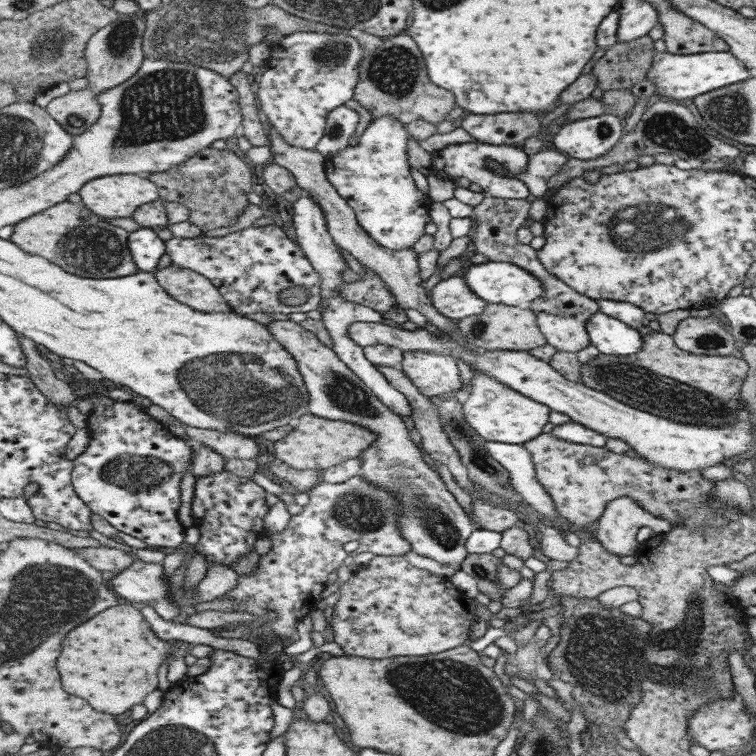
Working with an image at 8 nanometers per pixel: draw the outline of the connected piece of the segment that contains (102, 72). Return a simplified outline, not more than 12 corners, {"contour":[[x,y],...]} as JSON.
{"contour":[[120,18],[86,48],[88,88],[132,79],[146,59],[146,19]]}

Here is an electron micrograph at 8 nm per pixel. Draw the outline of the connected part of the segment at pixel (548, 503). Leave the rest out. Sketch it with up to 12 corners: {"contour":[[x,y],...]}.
{"contour":[[487,442],[524,502],[549,521],[561,512],[524,444]]}

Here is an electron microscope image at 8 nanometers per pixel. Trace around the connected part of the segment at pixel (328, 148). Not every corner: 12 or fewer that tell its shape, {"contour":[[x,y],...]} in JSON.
{"contour":[[341,106],[329,114],[317,151],[329,160],[351,146],[360,117]]}

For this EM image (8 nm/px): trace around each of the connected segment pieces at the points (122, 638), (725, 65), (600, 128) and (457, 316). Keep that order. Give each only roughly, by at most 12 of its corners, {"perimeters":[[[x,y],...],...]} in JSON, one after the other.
{"perimeters":[[[122,601],[69,632],[69,694],[125,714],[171,656]],[[655,51],[645,79],[673,102],[751,78],[729,51]],[[601,115],[562,124],[552,144],[595,160],[616,147],[623,121]],[[463,274],[441,279],[431,301],[455,321],[483,314],[490,304]]]}

